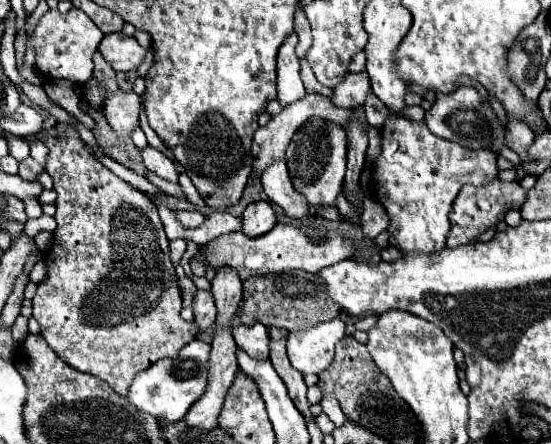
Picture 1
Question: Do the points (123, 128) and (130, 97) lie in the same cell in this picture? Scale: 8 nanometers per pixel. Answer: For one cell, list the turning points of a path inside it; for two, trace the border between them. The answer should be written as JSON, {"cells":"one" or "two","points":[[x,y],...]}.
{"cells":"one","points":[[134,113]]}

